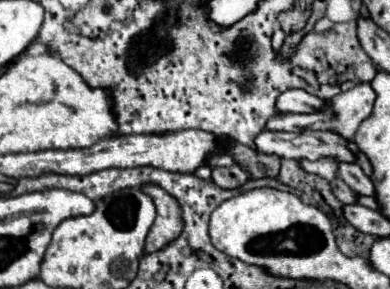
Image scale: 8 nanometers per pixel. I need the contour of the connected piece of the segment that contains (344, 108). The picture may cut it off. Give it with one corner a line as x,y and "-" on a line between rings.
360,83
356,87
352,87
346,93
336,95
334,99
328,101
328,107
324,111
316,111
310,115
294,115
294,113
284,113
278,117
272,117
266,125
266,129
270,131
304,131
304,129
318,129
318,131
336,131
346,139
352,139
356,129
360,127
360,123
370,117
372,109
374,109
374,89
370,83

